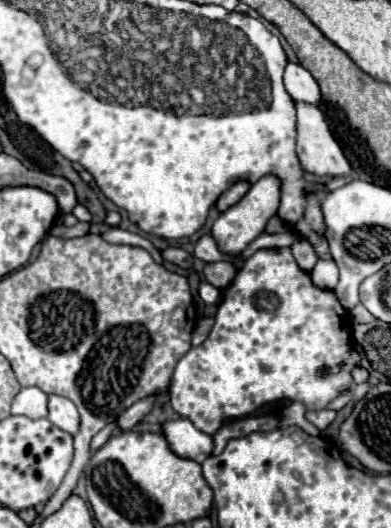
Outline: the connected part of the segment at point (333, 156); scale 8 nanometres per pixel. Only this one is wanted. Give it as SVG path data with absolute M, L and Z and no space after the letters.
M302 102L296 104L296 110L298 110L298 148L296 148L296 154L298 154L302 170L310 172L314 176L332 176L332 178L350 176L352 166L346 160L340 144L334 140L328 124L324 120L324 114L316 106L302 104Z

